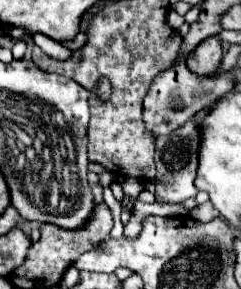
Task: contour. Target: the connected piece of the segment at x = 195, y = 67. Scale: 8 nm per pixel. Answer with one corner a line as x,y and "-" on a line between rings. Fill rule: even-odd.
213,35
213,39
199,43
187,59
187,67
197,75
213,75
223,59
223,43
219,35

